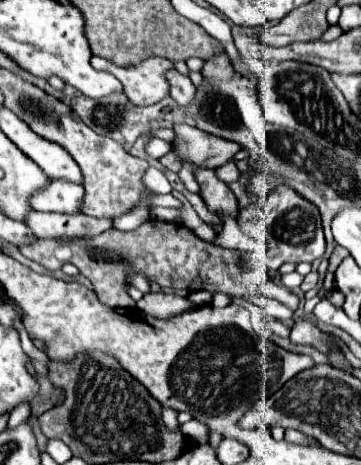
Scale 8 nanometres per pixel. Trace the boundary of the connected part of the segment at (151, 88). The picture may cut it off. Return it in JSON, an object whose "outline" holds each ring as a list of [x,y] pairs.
{"outline":[[[93,56],[91,64],[97,70],[107,70],[115,74],[121,80],[129,100],[137,106],[155,104],[167,94],[165,90],[169,90],[169,84],[163,74],[169,68],[173,68],[173,62],[169,62],[167,58],[153,56],[153,58],[141,60],[135,66],[117,66],[105,58]]]}

